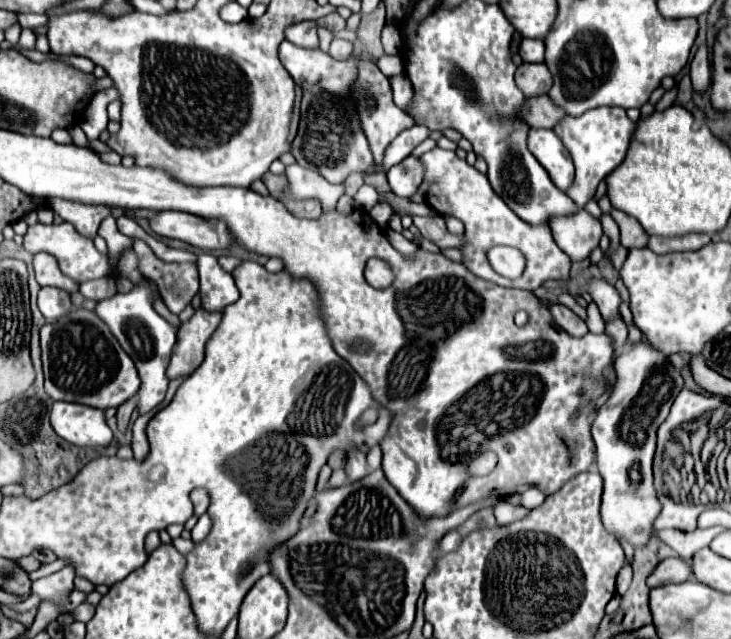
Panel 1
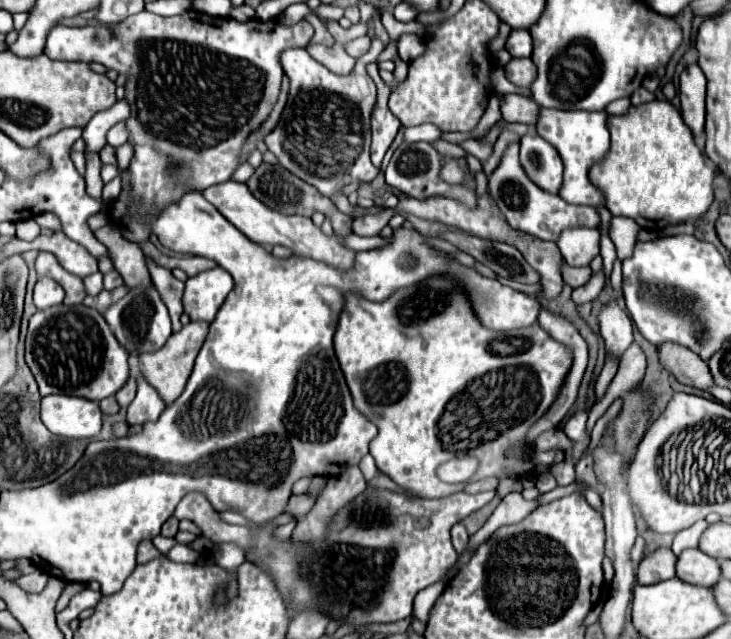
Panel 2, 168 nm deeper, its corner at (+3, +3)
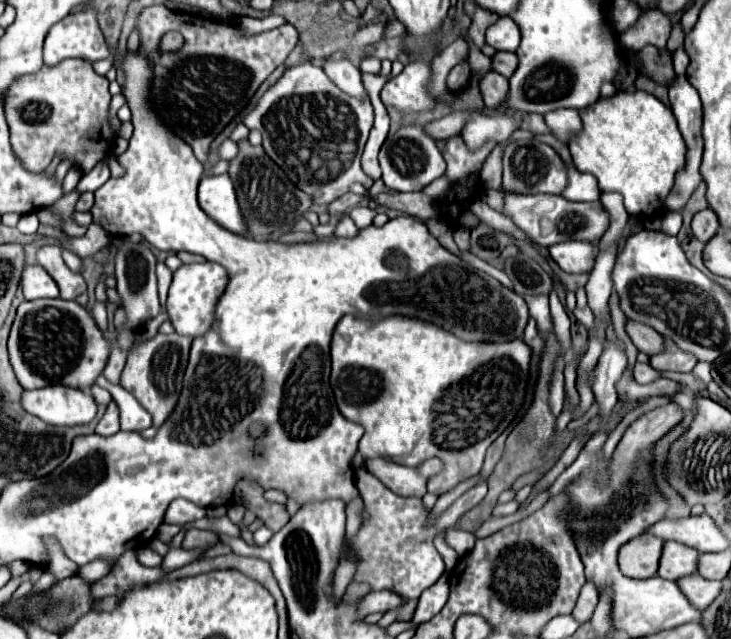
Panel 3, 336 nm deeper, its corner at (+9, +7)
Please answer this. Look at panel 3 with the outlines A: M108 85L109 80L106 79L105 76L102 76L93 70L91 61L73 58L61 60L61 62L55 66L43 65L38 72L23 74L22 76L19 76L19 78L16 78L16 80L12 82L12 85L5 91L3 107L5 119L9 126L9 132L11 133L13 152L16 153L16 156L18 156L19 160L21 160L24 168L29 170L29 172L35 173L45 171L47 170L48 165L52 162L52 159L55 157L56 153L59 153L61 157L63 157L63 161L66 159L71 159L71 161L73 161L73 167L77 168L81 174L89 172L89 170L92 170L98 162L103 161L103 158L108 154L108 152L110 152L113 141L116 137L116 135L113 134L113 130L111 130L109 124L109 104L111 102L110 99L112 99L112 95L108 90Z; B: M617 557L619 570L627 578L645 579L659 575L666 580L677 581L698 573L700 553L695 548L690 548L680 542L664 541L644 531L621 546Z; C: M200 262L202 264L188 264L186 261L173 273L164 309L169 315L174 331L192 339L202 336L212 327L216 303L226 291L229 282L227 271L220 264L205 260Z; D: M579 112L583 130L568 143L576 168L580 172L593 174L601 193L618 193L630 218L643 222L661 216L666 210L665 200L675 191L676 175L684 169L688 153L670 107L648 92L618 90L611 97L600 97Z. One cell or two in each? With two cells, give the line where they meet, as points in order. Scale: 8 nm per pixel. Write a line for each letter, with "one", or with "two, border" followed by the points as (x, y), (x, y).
A: one
B: two, border (665, 541), (659, 558), (657, 574)
C: one
D: one

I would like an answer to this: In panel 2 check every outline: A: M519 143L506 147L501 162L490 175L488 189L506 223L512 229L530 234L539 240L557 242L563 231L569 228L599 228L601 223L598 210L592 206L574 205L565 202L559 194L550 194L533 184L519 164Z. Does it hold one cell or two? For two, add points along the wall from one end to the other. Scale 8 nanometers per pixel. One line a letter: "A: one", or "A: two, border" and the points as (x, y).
A: one

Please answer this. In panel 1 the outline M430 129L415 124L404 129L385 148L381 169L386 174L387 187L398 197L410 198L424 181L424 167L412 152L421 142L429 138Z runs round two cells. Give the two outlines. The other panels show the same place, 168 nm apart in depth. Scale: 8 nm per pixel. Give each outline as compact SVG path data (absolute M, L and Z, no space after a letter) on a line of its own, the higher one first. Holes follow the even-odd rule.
M415 124L414 127L404 129L402 133L399 133L385 148L380 163L383 172L389 171L391 167L401 163L405 157L409 157L413 149L416 149L423 140L429 138L429 133L430 129L422 124Z
M409 154L409 157L405 157L385 174L388 190L398 197L412 197L424 181L424 167L419 158L413 154Z

